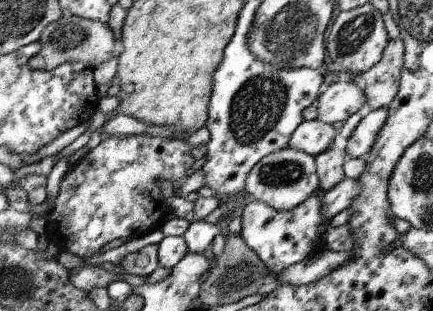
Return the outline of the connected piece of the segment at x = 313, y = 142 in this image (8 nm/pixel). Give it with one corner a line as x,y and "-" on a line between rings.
303,120
291,134
288,147
317,157
332,144
341,142
333,124
317,120

